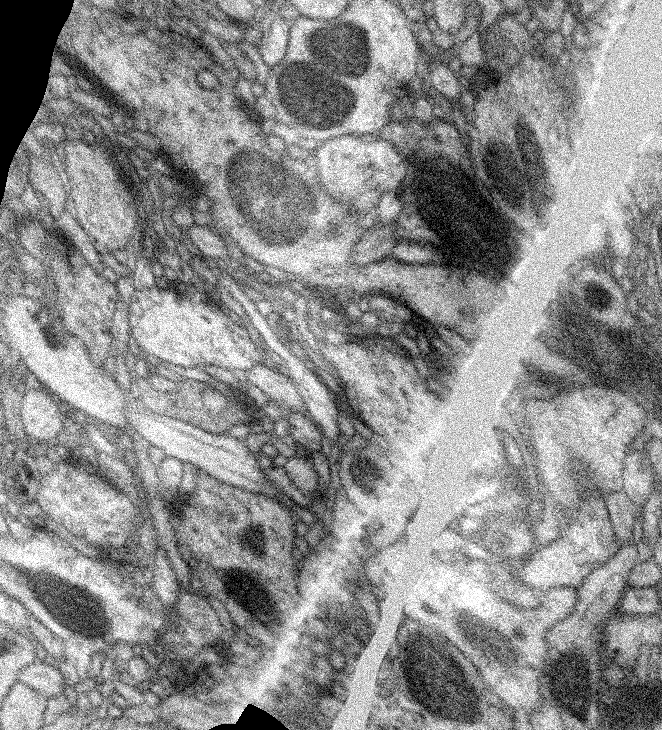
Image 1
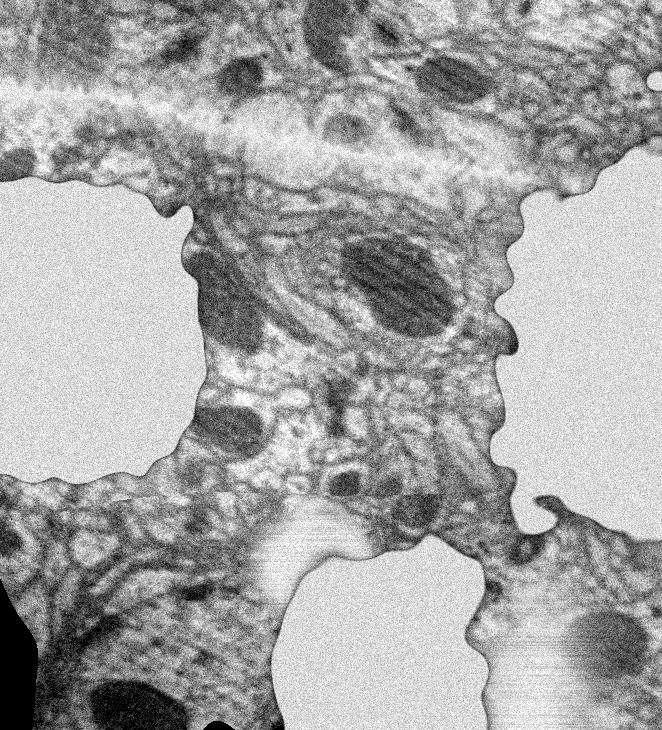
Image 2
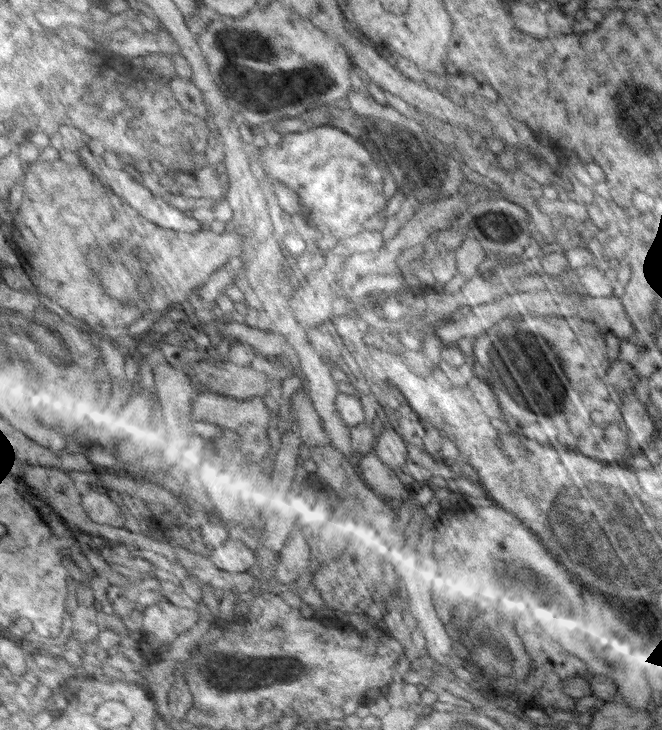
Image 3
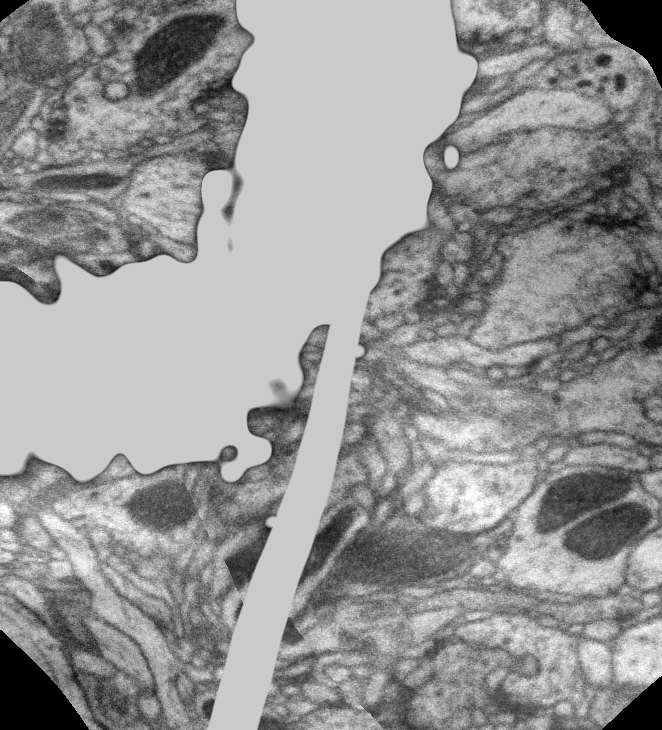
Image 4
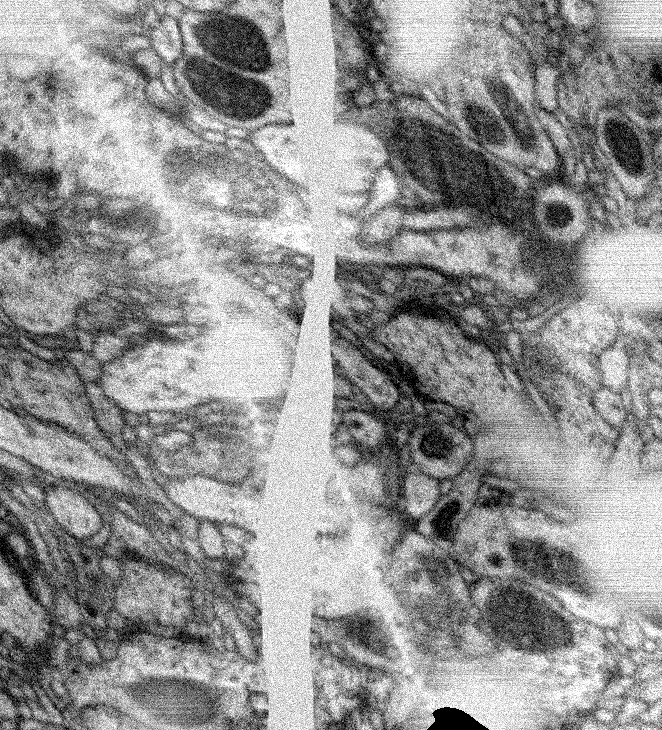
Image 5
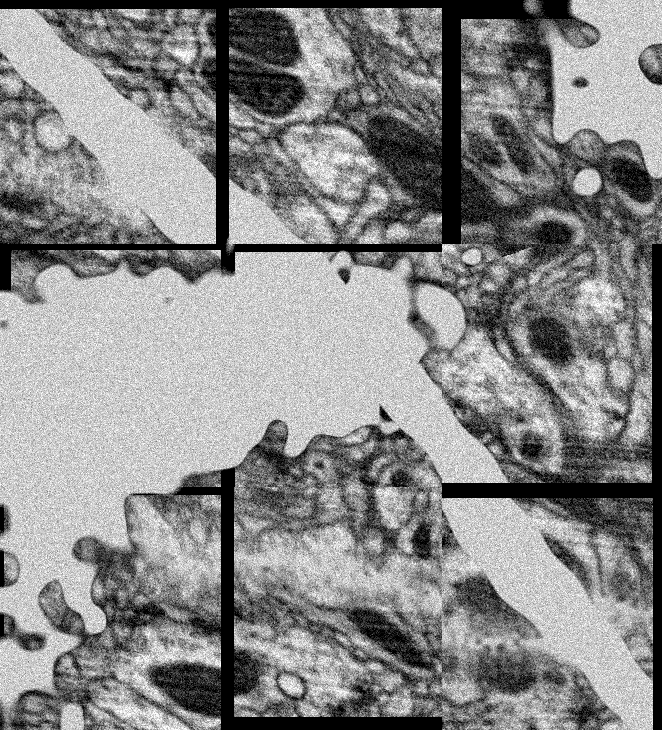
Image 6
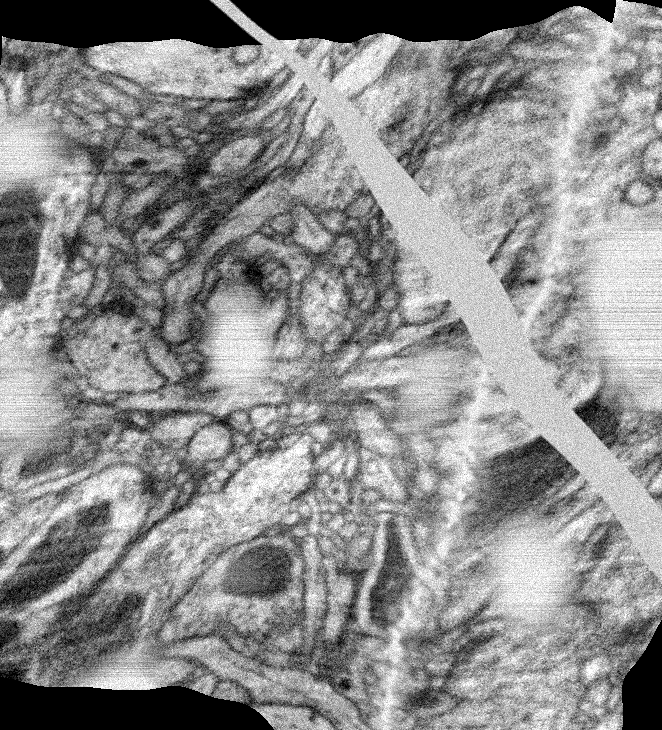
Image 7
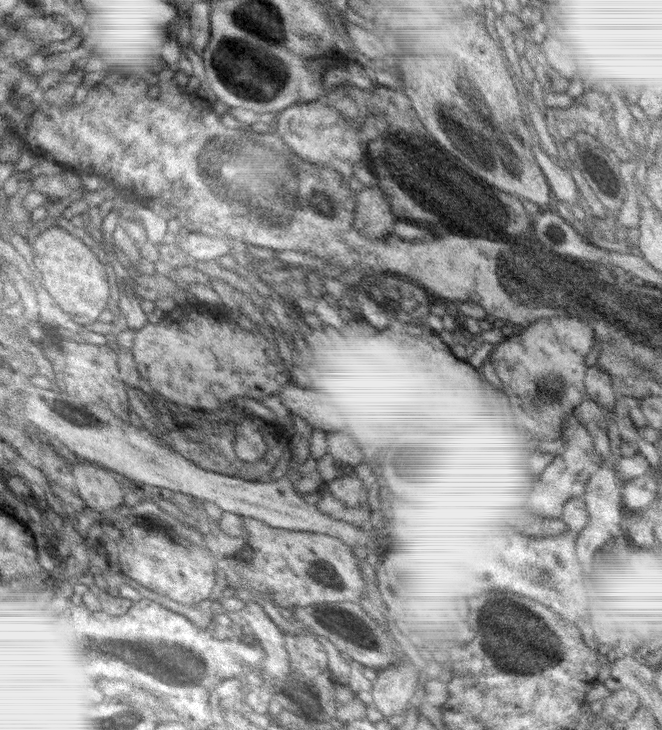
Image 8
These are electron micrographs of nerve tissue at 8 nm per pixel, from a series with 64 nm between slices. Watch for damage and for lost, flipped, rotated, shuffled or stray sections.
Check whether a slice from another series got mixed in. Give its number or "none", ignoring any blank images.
2

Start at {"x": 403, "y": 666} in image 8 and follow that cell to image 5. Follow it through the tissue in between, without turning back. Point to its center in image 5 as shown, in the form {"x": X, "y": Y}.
{"x": 399, "y": 704}

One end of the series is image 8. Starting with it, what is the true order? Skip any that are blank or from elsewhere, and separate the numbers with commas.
8, 1, 5, 6, 4, 7, 3

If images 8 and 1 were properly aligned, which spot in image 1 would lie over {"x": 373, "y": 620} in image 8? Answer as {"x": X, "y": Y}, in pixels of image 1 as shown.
{"x": 277, "y": 596}

